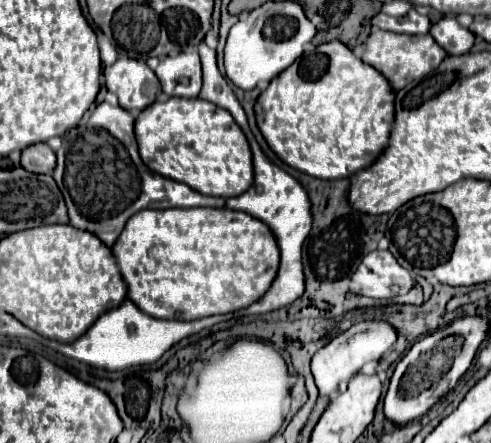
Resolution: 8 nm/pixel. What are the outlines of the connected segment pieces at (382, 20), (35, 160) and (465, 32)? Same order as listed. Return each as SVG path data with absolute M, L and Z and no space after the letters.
M410 8L410 12L402 18L376 14L372 18L372 24L378 28L384 28L388 32L400 32L400 34L426 34L430 28L430 20L422 14L418 14L414 8Z
M32 144L22 152L20 164L28 172L50 174L56 166L56 156L54 156L54 150L48 144Z
M442 18L432 26L430 34L450 56L466 54L474 44L474 34L468 28L462 28L456 18Z

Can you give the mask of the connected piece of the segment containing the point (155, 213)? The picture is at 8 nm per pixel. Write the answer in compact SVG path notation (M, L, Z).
M228 208L140 210L126 222L112 246L112 254L126 284L128 300L144 314L168 320L196 320L248 308L264 296L280 264L280 250L270 228L244 212Z

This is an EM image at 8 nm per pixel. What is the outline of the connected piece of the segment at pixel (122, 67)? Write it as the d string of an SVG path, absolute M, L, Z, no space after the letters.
M122 56L104 68L104 80L108 92L116 94L120 106L128 112L146 108L160 94L158 78L144 60Z

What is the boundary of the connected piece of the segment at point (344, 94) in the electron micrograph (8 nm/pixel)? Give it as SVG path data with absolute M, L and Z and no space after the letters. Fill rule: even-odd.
M334 40L334 42L326 42L326 44L320 44L308 52L304 52L300 58L294 60L292 66L288 66L284 72L280 72L280 76L272 78L272 82L268 84L268 88L256 98L256 104L254 104L254 112L256 112L256 122L258 122L258 128L262 132L262 136L266 138L270 150L284 162L288 164L290 168L294 170L300 170L308 176L314 176L314 178L322 178L322 180L338 180L338 178L350 178L354 172L358 170L364 170L368 168L376 156L380 156L380 152L386 148L388 144L388 138L390 138L390 128L392 128L392 120L394 120L394 96L392 96L392 90L388 88L388 82L378 76L378 72L364 64L360 58L356 58L342 42Z

